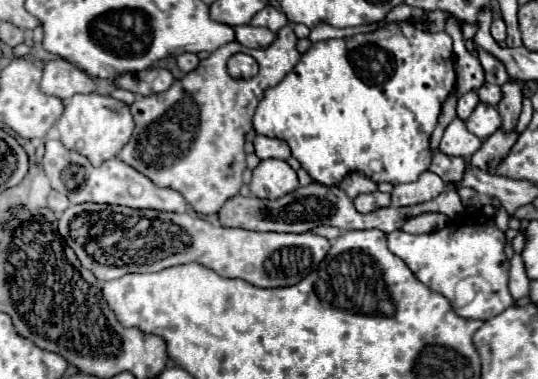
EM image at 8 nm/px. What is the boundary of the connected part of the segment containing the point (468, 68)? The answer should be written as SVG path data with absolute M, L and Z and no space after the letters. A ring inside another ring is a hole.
M448 17L446 21L446 33L454 39L454 63L456 63L456 95L464 95L468 91L474 91L484 83L484 71L480 61L468 53L464 47L464 37L460 33L460 27L456 25L454 17Z

